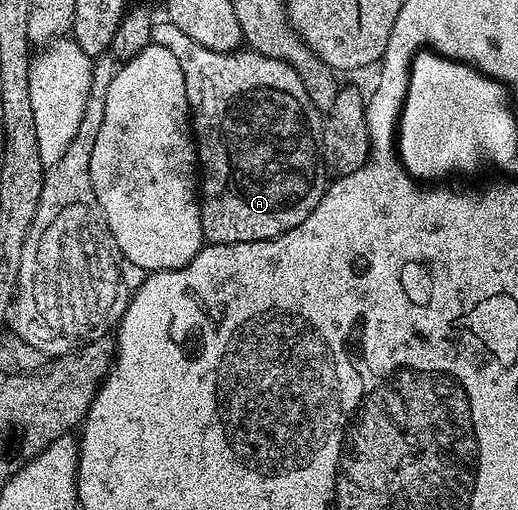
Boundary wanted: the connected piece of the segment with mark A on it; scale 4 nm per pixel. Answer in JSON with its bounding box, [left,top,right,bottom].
[152,20,327,246]

